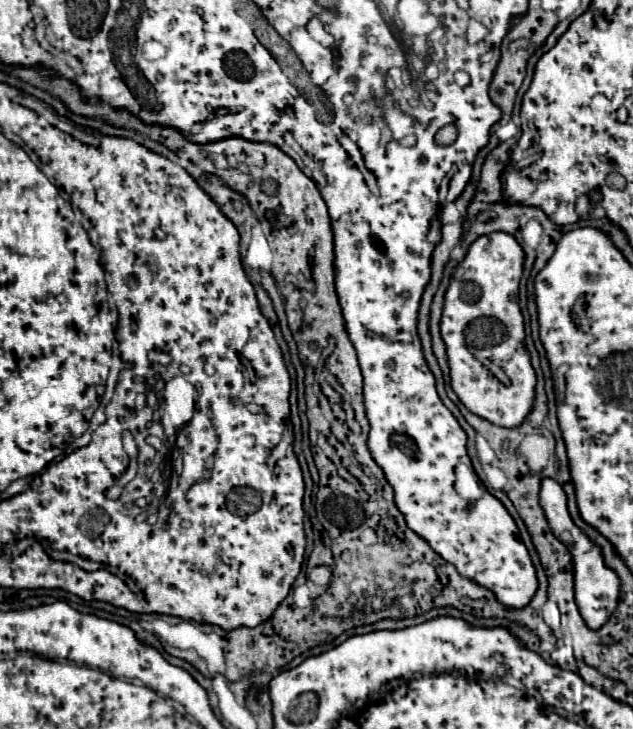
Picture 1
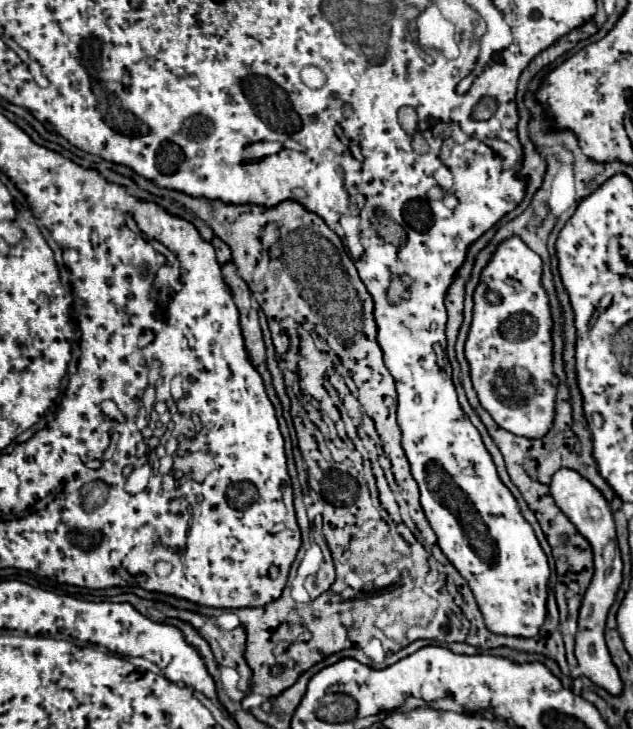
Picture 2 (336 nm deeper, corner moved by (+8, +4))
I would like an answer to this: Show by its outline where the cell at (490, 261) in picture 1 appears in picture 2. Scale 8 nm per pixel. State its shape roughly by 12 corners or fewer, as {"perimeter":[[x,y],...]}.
{"perimeter":[[519,236],[481,272],[465,356],[483,408],[549,432],[559,378],[543,260]]}

